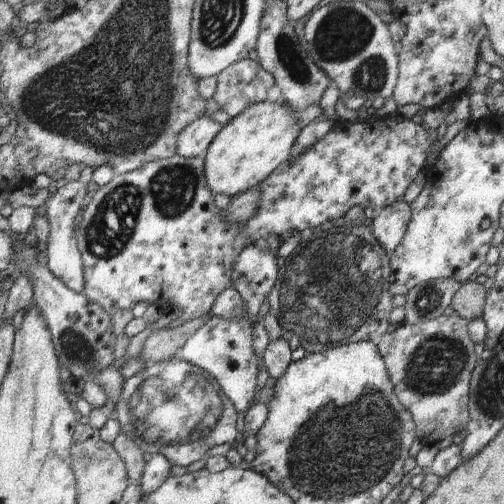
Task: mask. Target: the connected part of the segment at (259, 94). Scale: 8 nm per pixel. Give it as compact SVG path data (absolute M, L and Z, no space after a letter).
M242 59L217 74L214 100L219 110L231 118L244 112L250 104L266 99L268 90L275 84L274 77L256 60Z

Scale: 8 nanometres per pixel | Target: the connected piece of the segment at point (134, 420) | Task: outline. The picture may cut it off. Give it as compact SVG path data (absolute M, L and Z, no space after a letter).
M174 357L144 366L122 384L122 394L113 410L112 418L120 424L130 442L135 442L143 453L162 454L172 466L189 466L202 460L206 452L221 444L232 444L238 436L237 410L217 383L204 369Z

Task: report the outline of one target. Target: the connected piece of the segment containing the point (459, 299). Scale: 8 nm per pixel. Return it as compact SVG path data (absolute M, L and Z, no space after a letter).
M466 281L454 294L451 305L455 314L467 321L482 318L487 289L477 281Z

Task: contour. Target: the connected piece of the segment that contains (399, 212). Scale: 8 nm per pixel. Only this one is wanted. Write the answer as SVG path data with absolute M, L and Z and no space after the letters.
M397 200L394 204L377 212L375 218L368 223L374 238L390 254L400 246L400 242L406 234L411 214L410 205L404 200Z

